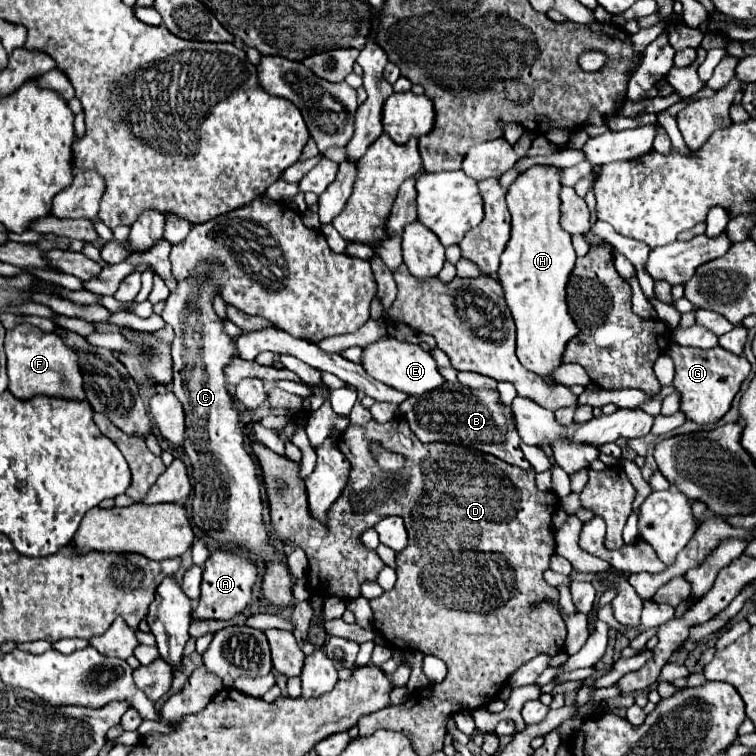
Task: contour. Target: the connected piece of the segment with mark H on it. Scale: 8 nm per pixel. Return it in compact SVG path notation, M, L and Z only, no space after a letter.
M536 164L510 184L506 204L512 214L512 234L498 270L506 304L516 320L518 358L528 370L546 376L550 382L554 382L552 370L560 366L568 340L578 334L578 326L566 306L566 282L574 268L576 252L570 232L560 226L560 190L562 168L558 166Z

